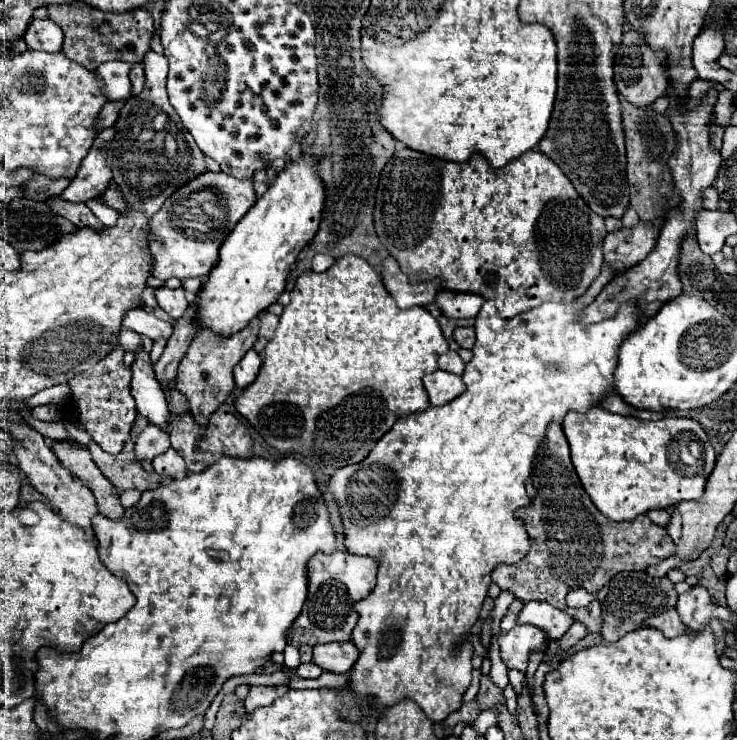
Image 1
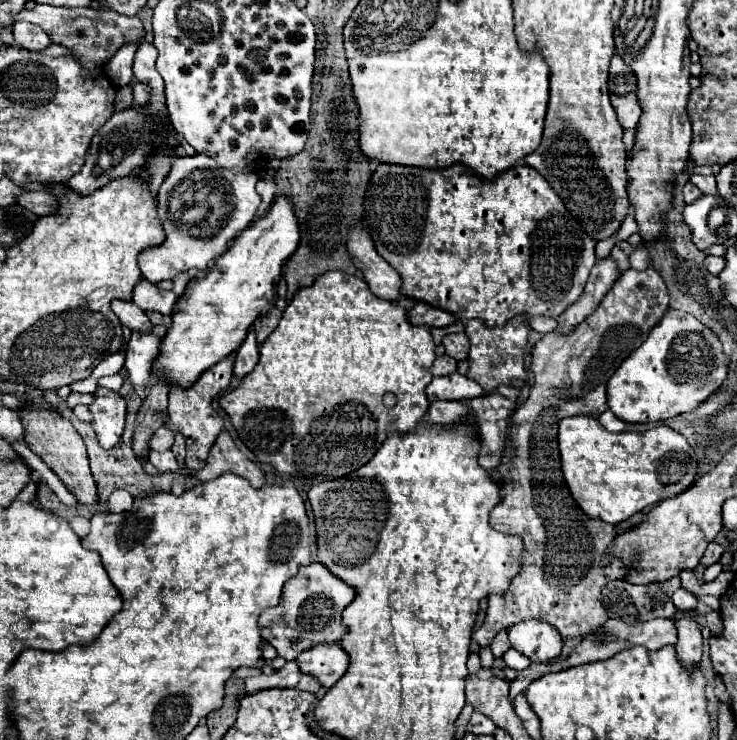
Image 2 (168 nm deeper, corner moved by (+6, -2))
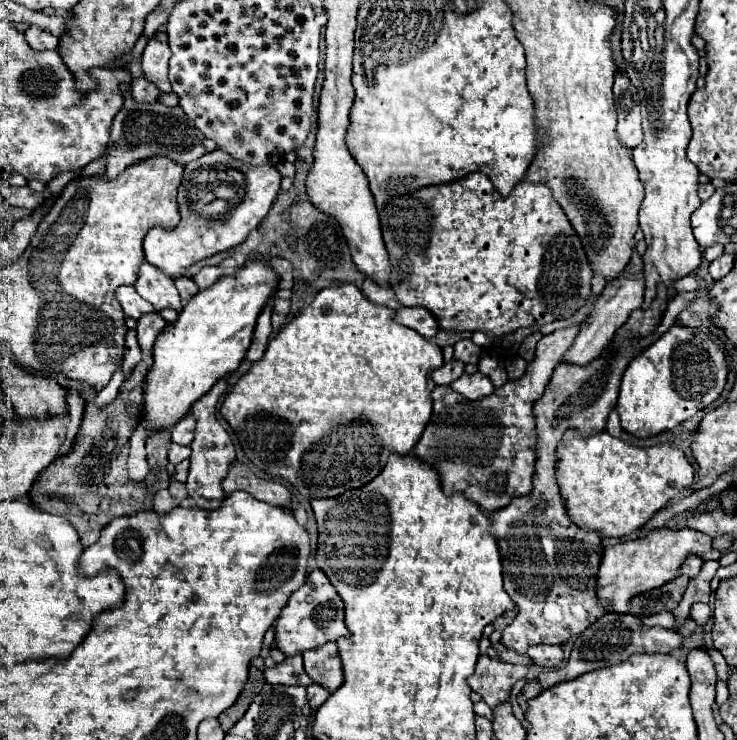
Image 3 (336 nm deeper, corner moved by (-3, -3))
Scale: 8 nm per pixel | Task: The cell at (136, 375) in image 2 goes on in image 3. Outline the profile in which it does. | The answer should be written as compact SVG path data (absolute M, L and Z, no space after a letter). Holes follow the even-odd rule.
M147 313L143 315L143 319L137 321L137 339L143 351L153 349L157 335L163 331L167 323L163 321L163 317L159 313Z

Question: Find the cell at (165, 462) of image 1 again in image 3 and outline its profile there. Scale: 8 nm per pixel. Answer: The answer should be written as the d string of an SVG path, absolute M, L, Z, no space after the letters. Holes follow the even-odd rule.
M171 443L171 447L169 447L169 461L171 463L181 463L183 459L189 459L189 455L191 455L191 447L183 447L183 445L175 445L175 443Z

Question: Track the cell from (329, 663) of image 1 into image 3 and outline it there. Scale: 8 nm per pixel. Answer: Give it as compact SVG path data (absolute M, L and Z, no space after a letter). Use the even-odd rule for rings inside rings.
M325 643L323 647L311 649L303 653L305 673L313 679L313 683L325 687L327 691L335 691L343 683L343 665L335 643Z

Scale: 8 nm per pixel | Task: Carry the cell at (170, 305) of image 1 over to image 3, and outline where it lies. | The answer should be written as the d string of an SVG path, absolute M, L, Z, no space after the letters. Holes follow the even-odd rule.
M143 261L137 271L135 289L145 301L149 301L155 307L155 311L161 311L167 307L181 311L181 299L179 299L173 277L161 269L153 267L147 261Z

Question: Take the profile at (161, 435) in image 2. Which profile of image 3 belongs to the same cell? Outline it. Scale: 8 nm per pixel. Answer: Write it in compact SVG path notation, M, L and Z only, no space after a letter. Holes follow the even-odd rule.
M187 413L173 429L173 443L177 445L191 445L193 435L195 435L195 417L191 413Z

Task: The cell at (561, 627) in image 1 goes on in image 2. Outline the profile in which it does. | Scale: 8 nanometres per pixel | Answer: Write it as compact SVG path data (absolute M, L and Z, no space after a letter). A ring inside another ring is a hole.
M540 618L522 620L508 628L508 640L512 648L522 652L532 662L550 662L560 654L560 632Z

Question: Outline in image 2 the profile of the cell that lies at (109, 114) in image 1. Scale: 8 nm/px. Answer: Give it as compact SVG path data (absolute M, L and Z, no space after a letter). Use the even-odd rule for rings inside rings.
M130 86L118 88L116 100L114 100L114 112L126 110L126 108L132 108L132 106L134 106L134 100L132 100L132 90L130 90Z

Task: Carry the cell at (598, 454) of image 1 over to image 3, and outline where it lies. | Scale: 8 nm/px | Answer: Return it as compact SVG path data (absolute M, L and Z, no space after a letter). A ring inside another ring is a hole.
M569 429L565 431L563 443L559 447L557 481L561 487L563 503L567 507L567 515L583 531L597 531L601 537L625 537L639 531L679 491L689 489L693 483L693 477L695 477L695 471L685 459L683 451L671 443L639 449L623 443L617 437L611 437L607 431L601 431L585 439L577 431Z

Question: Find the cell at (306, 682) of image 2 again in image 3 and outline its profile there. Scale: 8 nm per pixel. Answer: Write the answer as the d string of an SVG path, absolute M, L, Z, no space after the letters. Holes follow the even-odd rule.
M309 685L307 687L307 701L309 701L309 707L311 707L311 713L315 713L329 697L329 691L325 687L319 687L319 685Z

